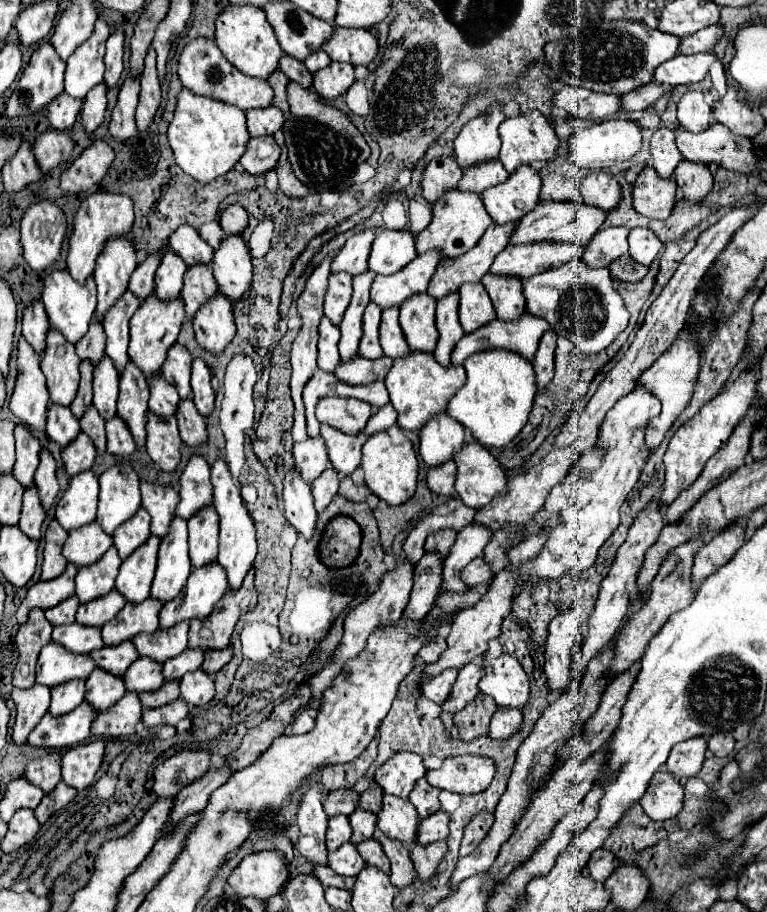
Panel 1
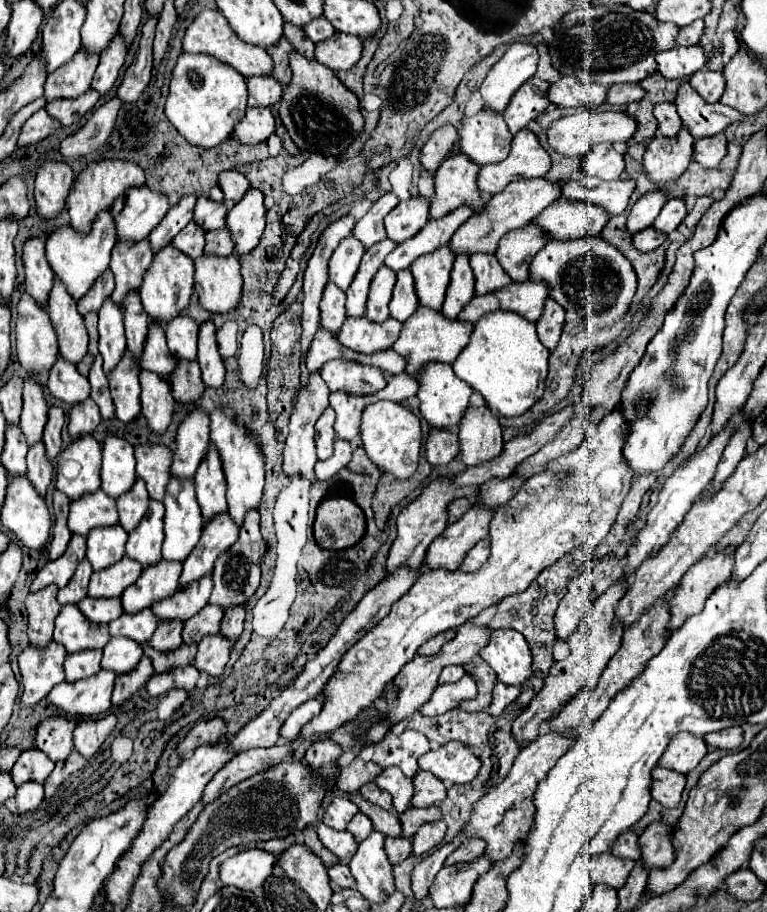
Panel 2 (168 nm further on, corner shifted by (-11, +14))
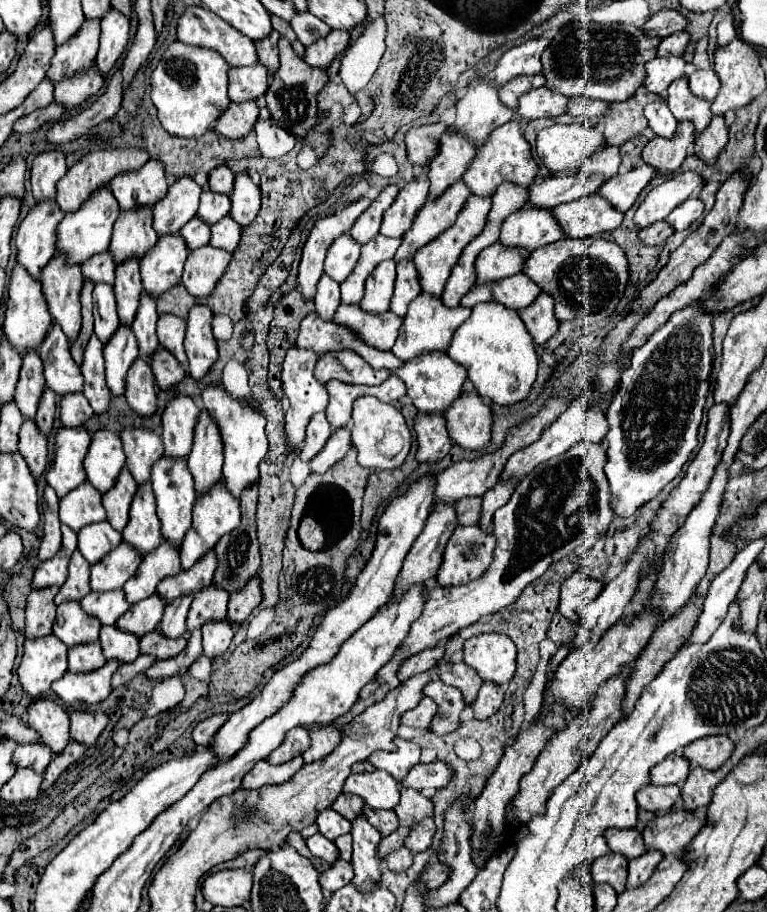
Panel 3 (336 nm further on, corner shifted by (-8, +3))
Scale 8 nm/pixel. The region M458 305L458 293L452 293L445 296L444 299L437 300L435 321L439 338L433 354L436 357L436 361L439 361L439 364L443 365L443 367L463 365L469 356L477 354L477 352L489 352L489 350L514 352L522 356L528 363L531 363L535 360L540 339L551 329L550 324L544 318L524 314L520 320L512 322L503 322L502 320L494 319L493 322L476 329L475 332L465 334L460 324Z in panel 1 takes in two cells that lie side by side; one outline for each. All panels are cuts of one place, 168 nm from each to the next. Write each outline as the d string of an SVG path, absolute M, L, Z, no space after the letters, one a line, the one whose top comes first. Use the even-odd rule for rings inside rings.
M452 293L444 299L437 300L436 327L439 333L434 357L443 367L452 365L452 352L459 340L465 335L458 315L459 295Z
M524 314L520 320L512 322L503 322L502 320L494 319L490 324L476 329L471 334L465 334L459 340L456 348L452 352L452 365L463 365L469 356L473 356L477 352L489 352L489 350L507 350L508 352L514 352L522 356L528 363L531 363L535 360L540 339L550 329L551 327L548 321L539 316L531 316L530 314Z

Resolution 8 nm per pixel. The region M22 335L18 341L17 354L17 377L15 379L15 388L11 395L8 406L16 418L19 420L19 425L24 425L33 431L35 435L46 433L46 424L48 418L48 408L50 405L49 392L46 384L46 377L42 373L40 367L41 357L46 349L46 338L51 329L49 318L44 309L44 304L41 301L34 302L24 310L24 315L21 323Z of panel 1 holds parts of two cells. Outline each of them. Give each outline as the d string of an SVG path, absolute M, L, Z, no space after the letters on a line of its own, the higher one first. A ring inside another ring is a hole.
M34 302L26 307L21 327L21 337L24 337L24 339L27 340L36 354L43 357L46 349L46 338L51 329L43 302Z
M20 337L17 345L17 377L15 379L15 388L11 395L8 406L16 418L19 420L19 425L24 425L33 431L35 435L46 433L46 424L48 418L48 408L50 405L49 392L46 384L46 377L42 373L40 367L41 356L36 354L30 344L24 337Z

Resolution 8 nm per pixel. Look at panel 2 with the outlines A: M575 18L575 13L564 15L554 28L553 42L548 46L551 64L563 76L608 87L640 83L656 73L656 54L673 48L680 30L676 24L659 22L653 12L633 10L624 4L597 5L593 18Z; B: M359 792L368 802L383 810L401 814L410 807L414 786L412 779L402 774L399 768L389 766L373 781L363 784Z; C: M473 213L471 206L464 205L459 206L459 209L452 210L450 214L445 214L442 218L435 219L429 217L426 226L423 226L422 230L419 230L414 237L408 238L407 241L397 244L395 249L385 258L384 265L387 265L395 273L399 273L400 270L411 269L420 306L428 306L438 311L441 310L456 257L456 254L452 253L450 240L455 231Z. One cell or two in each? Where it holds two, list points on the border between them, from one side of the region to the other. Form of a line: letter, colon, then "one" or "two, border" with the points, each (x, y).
A: one
B: two, border (372, 782), (391, 796), (394, 812)
C: two, border (449, 243), (447, 242), (433, 251), (417, 257), (410, 264), (410, 268)

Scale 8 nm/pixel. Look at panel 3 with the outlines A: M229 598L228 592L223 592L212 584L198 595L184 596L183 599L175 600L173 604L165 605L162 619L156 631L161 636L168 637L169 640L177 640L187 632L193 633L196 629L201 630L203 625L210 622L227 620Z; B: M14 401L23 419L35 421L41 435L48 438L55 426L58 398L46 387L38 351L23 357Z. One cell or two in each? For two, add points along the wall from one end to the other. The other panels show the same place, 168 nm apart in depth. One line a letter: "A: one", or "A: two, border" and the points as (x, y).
A: two, border (194, 595), (186, 613), (187, 631)
B: two, border (46, 387), (41, 393), (37, 404), (35, 420)

